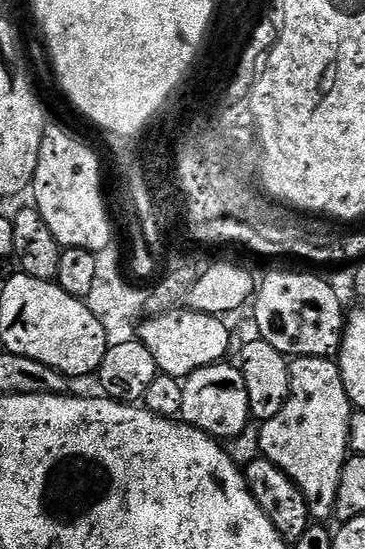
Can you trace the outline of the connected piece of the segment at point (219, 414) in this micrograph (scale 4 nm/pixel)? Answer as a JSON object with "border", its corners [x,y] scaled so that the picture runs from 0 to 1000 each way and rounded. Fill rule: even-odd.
{"border":[[[633,659],[575,663],[529,681],[518,681],[501,692],[501,716],[496,718],[496,765],[499,770],[526,772],[548,780],[553,787],[570,787],[603,805],[625,805],[641,794],[655,794],[677,780],[677,770],[690,770],[693,760],[682,747],[682,718],[671,710],[671,689],[655,678],[652,668]]]}

